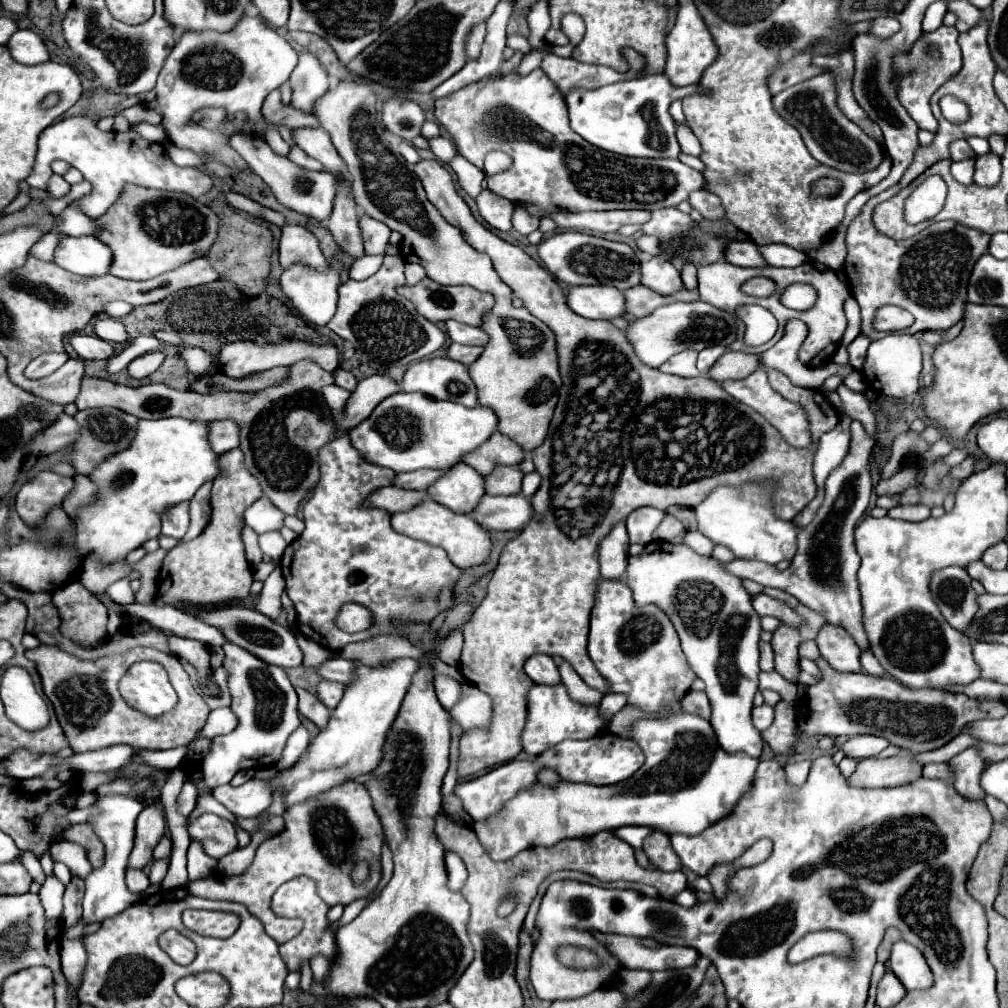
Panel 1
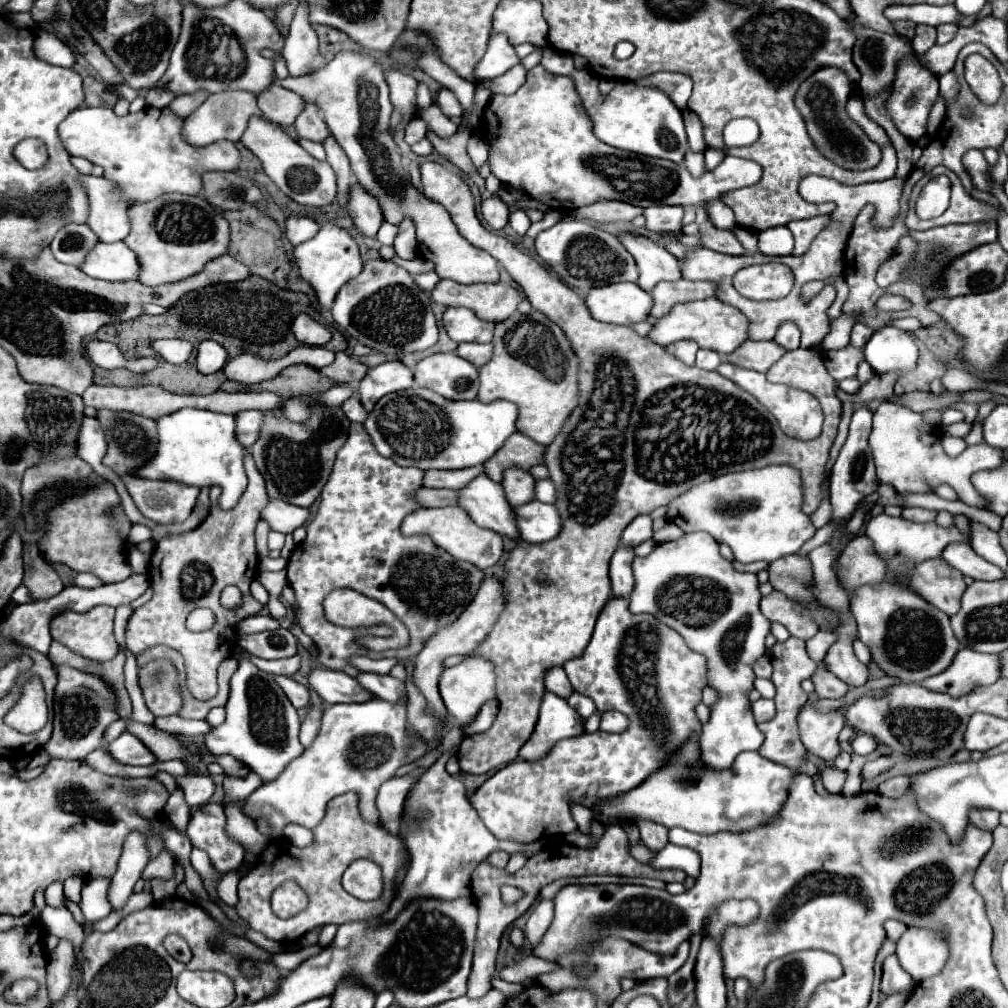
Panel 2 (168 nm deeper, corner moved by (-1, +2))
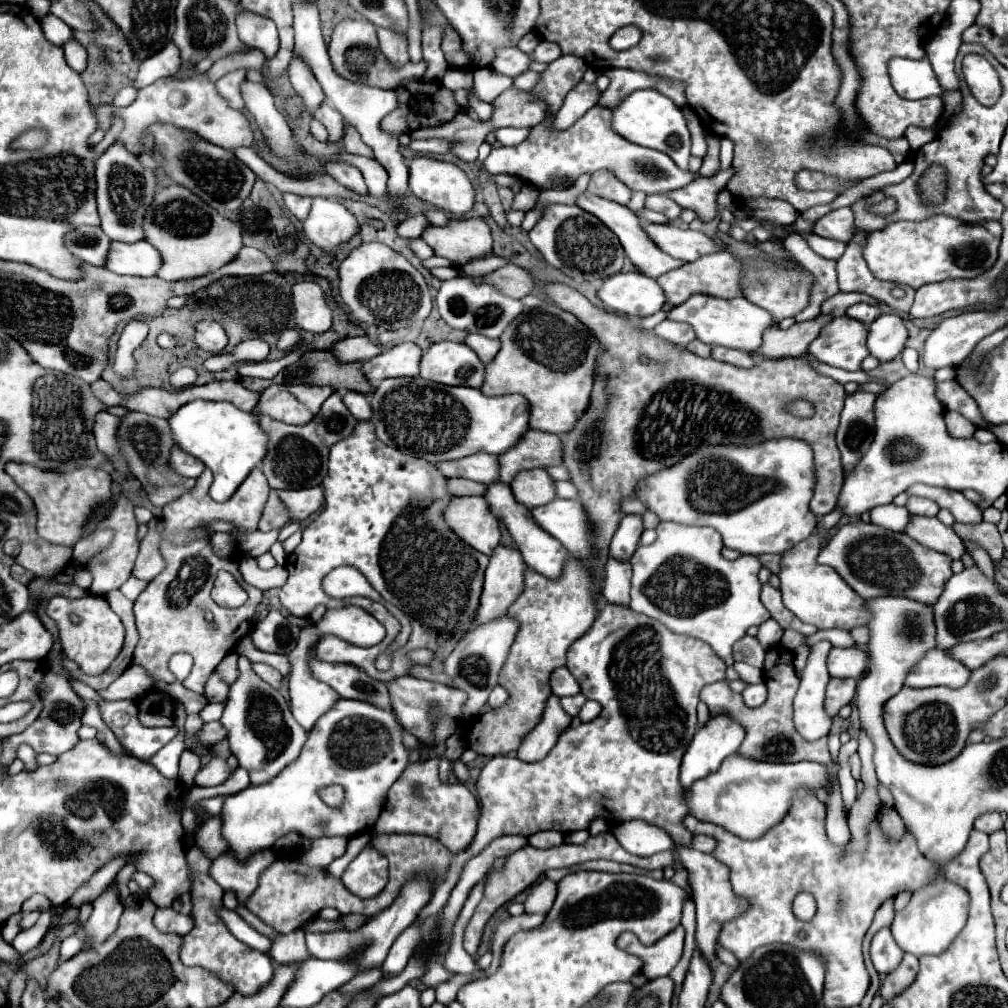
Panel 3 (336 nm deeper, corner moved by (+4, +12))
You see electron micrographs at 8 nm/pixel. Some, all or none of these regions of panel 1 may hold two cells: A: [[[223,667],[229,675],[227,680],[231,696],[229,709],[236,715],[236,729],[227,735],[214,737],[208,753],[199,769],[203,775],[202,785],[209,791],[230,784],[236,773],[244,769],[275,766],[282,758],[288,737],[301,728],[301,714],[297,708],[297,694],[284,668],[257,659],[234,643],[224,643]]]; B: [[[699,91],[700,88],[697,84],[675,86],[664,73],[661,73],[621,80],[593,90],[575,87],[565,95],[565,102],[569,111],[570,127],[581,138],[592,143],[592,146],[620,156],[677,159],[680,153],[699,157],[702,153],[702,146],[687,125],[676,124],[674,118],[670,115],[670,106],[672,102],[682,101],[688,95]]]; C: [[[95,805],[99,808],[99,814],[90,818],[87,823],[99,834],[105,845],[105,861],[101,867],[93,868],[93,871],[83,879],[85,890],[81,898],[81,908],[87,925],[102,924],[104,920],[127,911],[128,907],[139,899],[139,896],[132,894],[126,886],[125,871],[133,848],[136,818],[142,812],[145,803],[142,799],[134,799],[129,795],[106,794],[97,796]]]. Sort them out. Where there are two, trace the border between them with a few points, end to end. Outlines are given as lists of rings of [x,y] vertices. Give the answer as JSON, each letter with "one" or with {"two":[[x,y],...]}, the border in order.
{"A":"one","B":{"two":[[677,124],[675,135],[681,152]]},"C":"one"}

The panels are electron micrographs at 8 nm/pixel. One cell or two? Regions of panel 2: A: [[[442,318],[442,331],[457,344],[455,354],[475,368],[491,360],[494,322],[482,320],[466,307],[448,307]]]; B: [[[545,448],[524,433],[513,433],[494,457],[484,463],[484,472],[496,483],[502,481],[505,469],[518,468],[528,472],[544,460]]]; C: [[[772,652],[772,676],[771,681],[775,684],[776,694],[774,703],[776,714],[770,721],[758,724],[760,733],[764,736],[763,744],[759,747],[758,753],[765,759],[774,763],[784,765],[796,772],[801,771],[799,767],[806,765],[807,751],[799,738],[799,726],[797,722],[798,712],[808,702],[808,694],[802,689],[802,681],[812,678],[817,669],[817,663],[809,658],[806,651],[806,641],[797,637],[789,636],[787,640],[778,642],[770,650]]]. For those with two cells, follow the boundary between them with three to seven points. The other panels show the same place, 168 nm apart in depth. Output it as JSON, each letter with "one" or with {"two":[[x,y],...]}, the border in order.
{"A":{"two":[[491,342],[461,341],[457,344]]},"B":"one","C":"one"}

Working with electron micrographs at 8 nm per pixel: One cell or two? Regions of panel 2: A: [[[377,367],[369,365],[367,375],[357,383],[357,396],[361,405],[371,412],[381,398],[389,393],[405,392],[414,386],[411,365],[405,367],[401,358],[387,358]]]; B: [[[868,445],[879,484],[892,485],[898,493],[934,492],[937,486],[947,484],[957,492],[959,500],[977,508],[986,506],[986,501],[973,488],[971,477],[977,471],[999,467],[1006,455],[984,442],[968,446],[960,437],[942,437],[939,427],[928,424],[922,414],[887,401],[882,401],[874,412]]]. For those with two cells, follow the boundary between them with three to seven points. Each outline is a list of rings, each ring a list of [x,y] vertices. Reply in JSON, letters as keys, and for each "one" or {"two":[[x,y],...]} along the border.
{"A":"one","B":{"two":[[942,437],[940,445],[949,456],[958,455],[968,446]]}}

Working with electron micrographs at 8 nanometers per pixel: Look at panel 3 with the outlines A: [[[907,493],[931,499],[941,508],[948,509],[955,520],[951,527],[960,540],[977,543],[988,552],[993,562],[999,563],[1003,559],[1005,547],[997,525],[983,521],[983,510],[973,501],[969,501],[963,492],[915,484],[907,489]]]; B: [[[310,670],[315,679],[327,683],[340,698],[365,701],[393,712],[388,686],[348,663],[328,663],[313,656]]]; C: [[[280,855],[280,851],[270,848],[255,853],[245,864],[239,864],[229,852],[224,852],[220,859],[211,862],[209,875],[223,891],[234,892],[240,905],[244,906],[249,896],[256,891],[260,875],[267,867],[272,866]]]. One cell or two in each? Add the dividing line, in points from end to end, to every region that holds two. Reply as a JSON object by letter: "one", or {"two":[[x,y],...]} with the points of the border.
{"A":{"two":[[982,520],[974,523],[955,522]]},"B":"one","C":"one"}

